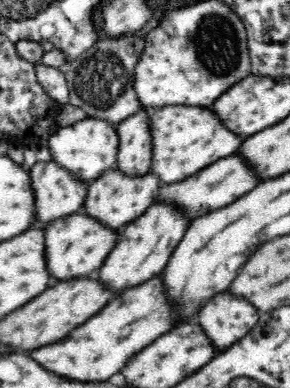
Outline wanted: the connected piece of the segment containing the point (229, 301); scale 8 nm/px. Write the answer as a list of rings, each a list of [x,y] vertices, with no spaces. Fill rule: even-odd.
[[[224,291],[214,296],[196,316],[207,338],[218,350],[226,350],[244,338],[258,322],[259,311],[246,299]]]

